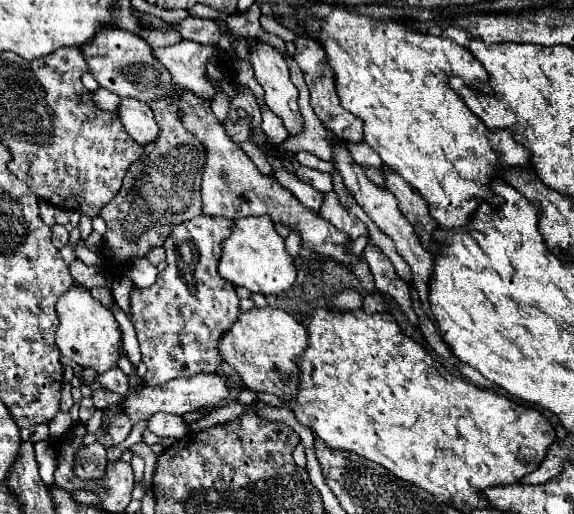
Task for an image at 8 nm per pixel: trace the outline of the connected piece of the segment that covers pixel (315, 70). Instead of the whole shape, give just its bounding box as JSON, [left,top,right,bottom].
[294,37,362,143]

